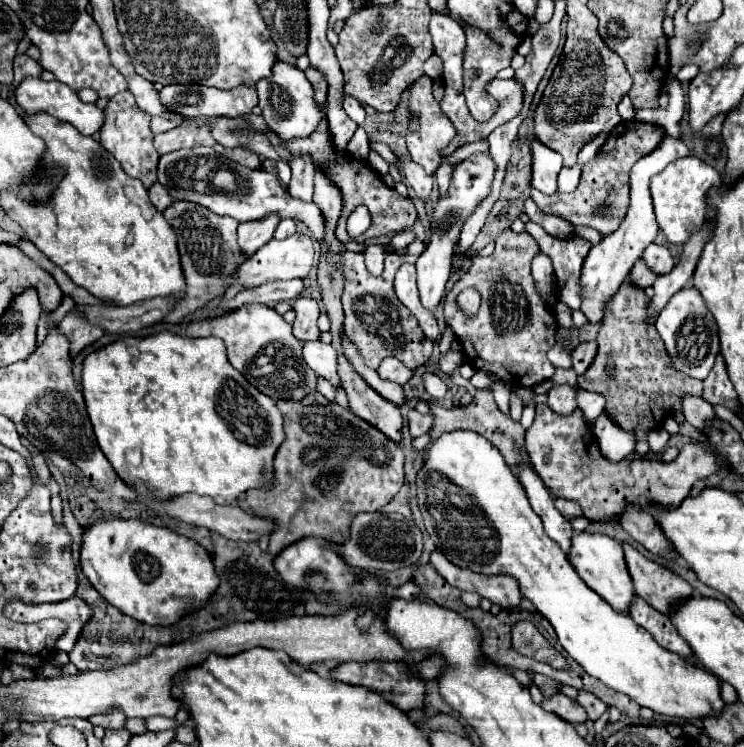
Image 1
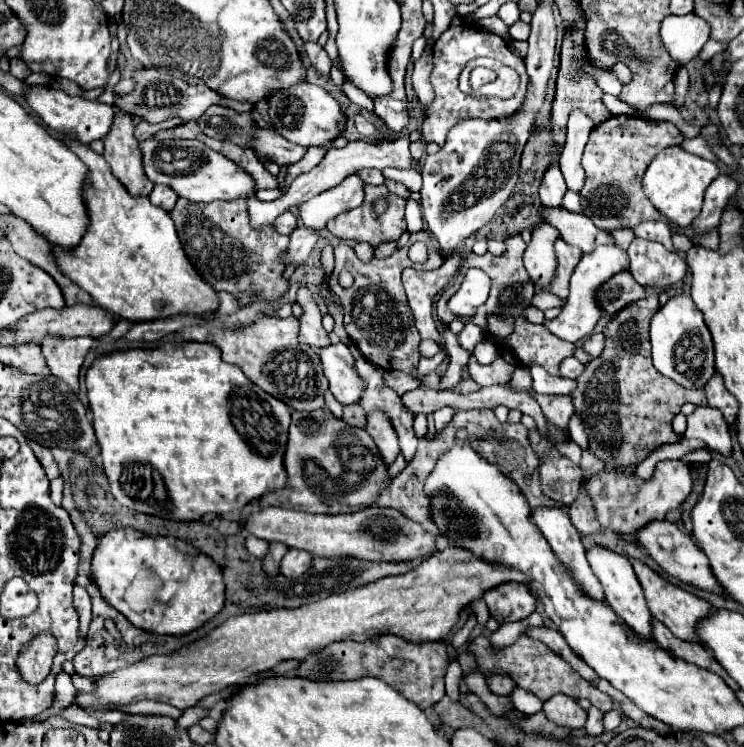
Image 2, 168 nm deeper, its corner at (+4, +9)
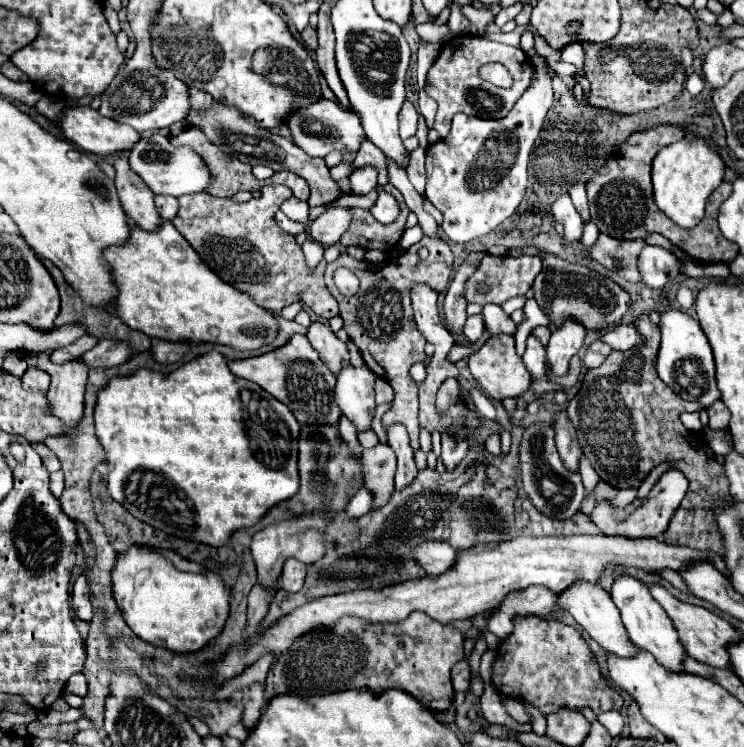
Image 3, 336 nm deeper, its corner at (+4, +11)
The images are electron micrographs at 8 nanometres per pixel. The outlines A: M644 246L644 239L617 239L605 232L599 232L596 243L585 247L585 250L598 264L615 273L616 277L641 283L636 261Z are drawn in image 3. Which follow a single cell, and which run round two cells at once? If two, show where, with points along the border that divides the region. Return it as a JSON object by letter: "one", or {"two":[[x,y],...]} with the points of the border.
{"A":"one"}

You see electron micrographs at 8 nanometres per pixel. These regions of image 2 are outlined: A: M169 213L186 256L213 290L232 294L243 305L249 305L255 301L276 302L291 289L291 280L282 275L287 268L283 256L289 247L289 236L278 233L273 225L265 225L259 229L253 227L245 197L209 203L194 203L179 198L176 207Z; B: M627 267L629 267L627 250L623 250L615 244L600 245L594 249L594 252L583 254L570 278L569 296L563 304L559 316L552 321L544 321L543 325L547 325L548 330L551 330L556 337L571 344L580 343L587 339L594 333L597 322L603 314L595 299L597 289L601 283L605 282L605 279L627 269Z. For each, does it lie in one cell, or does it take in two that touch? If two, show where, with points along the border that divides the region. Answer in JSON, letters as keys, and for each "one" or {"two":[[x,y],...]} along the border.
{"A":"one","B":"one"}

